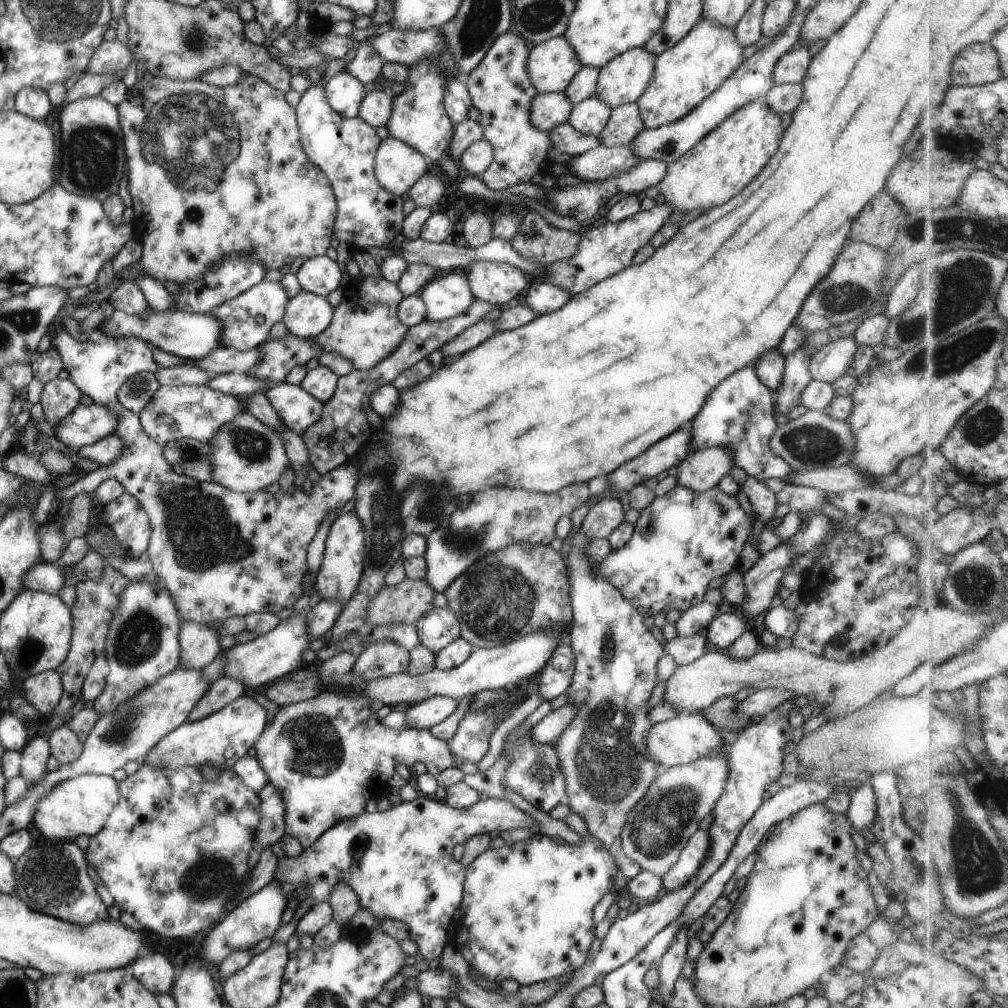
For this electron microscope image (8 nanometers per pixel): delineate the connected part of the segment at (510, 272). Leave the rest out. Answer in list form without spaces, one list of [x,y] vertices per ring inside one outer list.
[[[492,261],[472,263],[465,275],[476,299],[498,307],[513,304],[529,281],[522,270],[510,264]]]

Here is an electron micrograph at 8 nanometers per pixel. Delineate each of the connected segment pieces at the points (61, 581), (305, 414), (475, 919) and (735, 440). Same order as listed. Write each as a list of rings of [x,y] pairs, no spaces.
[[[45,561],[36,564],[27,574],[25,588],[32,591],[42,591],[52,595],[58,595],[65,586],[69,576],[60,566],[48,564]]]
[[[281,383],[264,394],[282,422],[286,422],[288,429],[300,436],[320,420],[324,410],[324,402],[316,400],[299,385]]]
[[[534,833],[528,840],[514,844],[508,843],[502,848],[488,848],[480,856],[476,856],[474,861],[466,867],[465,882],[463,885],[463,900],[460,904],[462,916],[458,921],[455,930],[454,945],[459,950],[463,958],[468,962],[469,967],[474,968],[478,974],[488,978],[496,987],[500,987],[504,980],[515,980],[520,986],[530,986],[538,982],[546,982],[560,976],[570,975],[572,972],[580,969],[580,966],[586,962],[596,948],[596,937],[593,920],[595,906],[608,893],[614,892],[614,876],[620,871],[617,866],[616,856],[600,842],[596,836],[591,833],[588,836],[581,836],[580,844],[555,844],[551,837],[544,836],[542,833]]]
[[[750,364],[728,376],[716,386],[703,409],[692,420],[691,453],[709,447],[725,447],[733,455],[733,464],[750,477],[762,482],[771,478],[787,479],[794,470],[769,445],[776,431],[774,392],[764,387],[756,377],[755,364]]]

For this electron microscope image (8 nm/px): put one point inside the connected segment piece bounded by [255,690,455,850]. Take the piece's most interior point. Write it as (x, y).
(329, 755)

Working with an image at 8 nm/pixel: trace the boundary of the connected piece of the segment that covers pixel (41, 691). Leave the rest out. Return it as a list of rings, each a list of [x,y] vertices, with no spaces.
[[[46,670],[39,674],[28,676],[22,684],[22,692],[26,700],[39,713],[51,716],[52,710],[60,703],[64,694],[62,680],[56,670]]]

